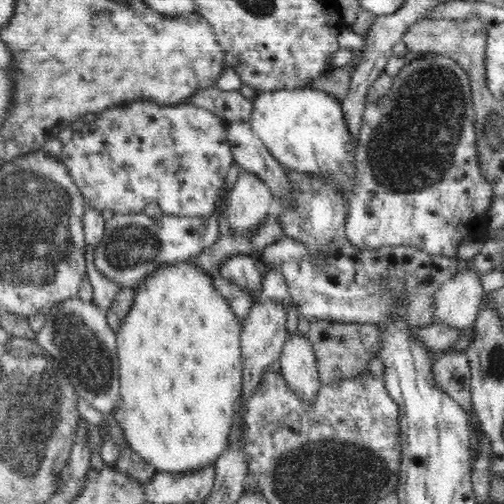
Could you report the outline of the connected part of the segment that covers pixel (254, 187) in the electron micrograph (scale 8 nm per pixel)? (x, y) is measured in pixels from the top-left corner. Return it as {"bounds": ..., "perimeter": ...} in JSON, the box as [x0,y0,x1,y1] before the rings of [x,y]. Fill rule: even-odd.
{"bounds":[227,171,273,236],"perimeter":[[[243,171],[227,196],[229,232],[240,236],[256,232],[260,228],[260,224],[266,220],[266,216],[269,216],[268,208],[270,208],[270,203],[273,200],[269,187],[263,181],[260,181],[257,175],[250,171]]]}

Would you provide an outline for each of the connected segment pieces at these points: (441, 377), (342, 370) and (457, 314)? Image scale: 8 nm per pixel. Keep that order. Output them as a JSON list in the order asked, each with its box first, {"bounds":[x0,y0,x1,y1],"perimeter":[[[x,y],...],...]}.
[{"bounds":[432,353,474,416],"perimeter":[[[444,353],[443,357],[439,356],[432,364],[434,377],[438,385],[452,399],[468,413],[469,416],[474,413],[471,401],[471,368],[467,353]]]},{"bounds":[307,320,379,383],"perimeter":[[[312,320],[307,333],[312,343],[318,372],[322,383],[331,383],[338,379],[357,377],[360,373],[371,375],[366,369],[369,358],[377,357],[379,349],[379,329],[374,324],[347,324],[346,322],[326,322]]]},{"bounds":[434,267,488,331],"perimeter":[[[470,267],[443,282],[434,294],[434,324],[446,324],[463,331],[471,329],[482,298],[488,293],[482,285],[483,275]]]}]

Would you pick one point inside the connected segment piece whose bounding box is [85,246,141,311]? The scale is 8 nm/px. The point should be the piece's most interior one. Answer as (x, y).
(104, 289)

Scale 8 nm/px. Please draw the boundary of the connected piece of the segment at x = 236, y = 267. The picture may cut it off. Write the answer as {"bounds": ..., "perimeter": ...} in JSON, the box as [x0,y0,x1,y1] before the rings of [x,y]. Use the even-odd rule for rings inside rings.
{"bounds":[217,255,265,305],"perimeter":[[[230,255],[226,263],[222,263],[217,268],[218,276],[236,283],[252,293],[252,305],[257,305],[265,301],[262,292],[263,281],[260,270],[256,266],[256,257],[252,255]],[[254,289],[254,292],[251,290]]]}

